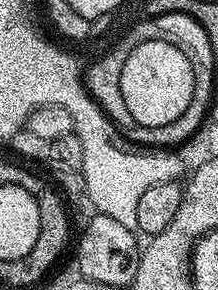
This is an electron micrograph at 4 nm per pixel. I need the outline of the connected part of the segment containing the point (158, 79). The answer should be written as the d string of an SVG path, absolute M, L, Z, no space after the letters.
M146 41L125 59L121 67L121 99L129 107L129 115L145 127L165 127L178 119L193 99L193 67L183 50L173 43Z

